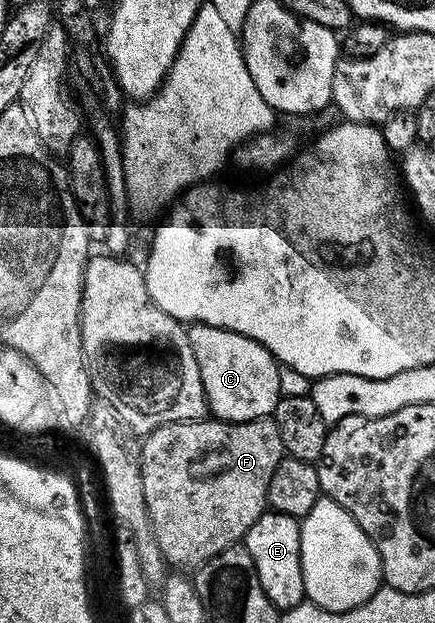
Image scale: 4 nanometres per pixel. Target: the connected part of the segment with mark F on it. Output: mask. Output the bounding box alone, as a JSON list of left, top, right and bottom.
[140,417,284,568]

